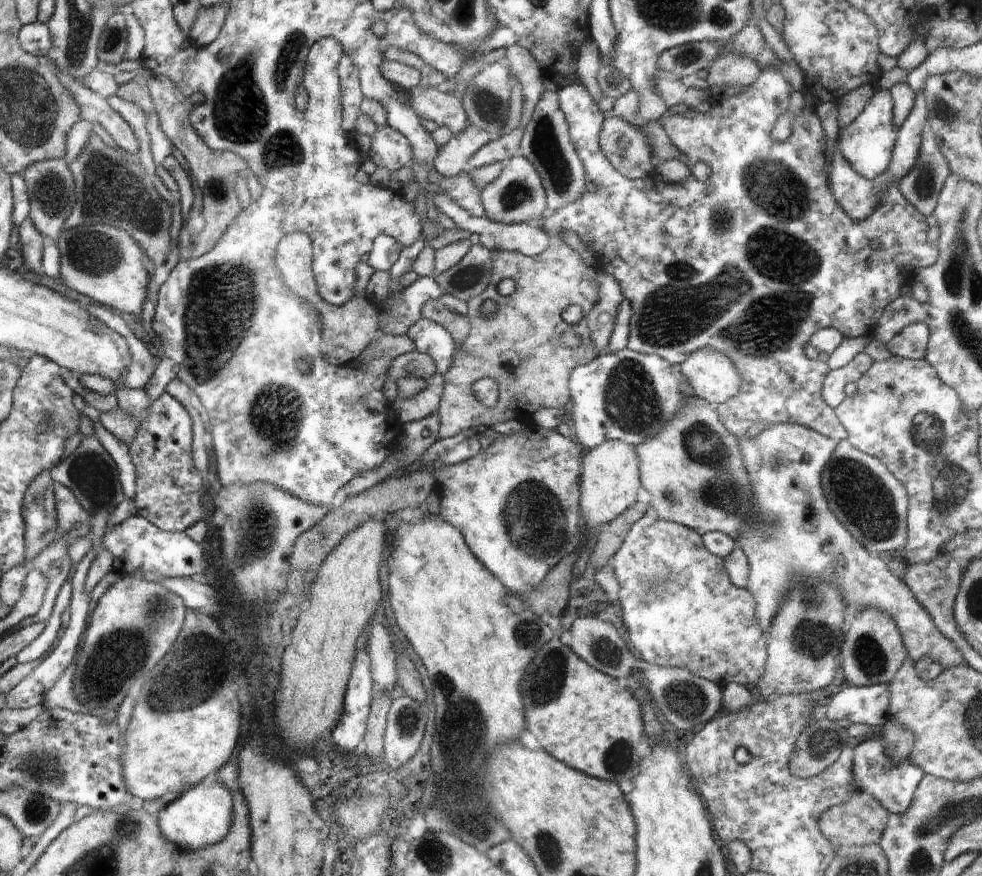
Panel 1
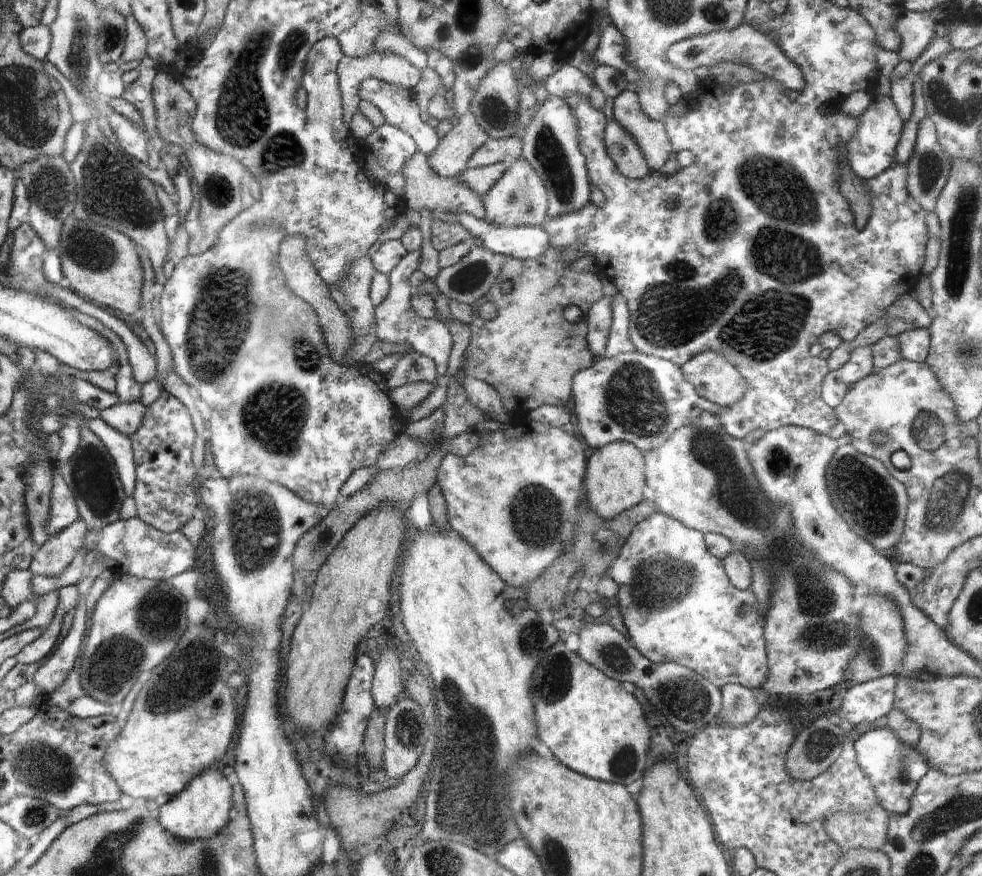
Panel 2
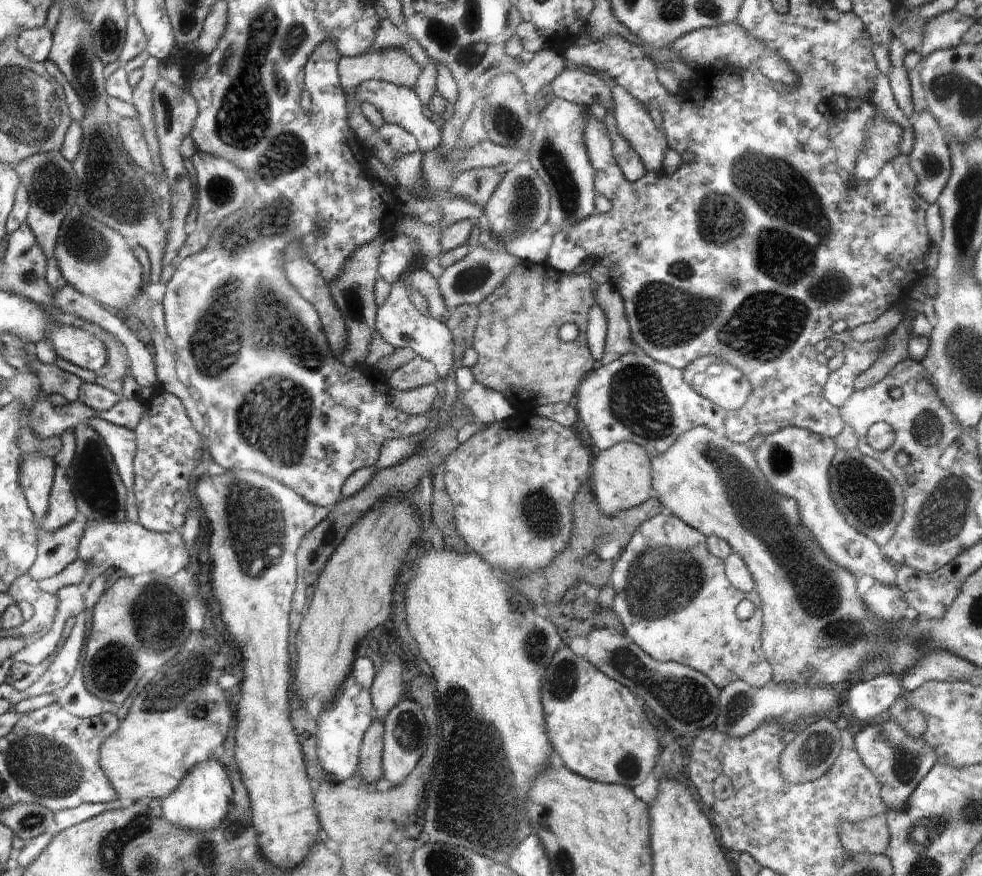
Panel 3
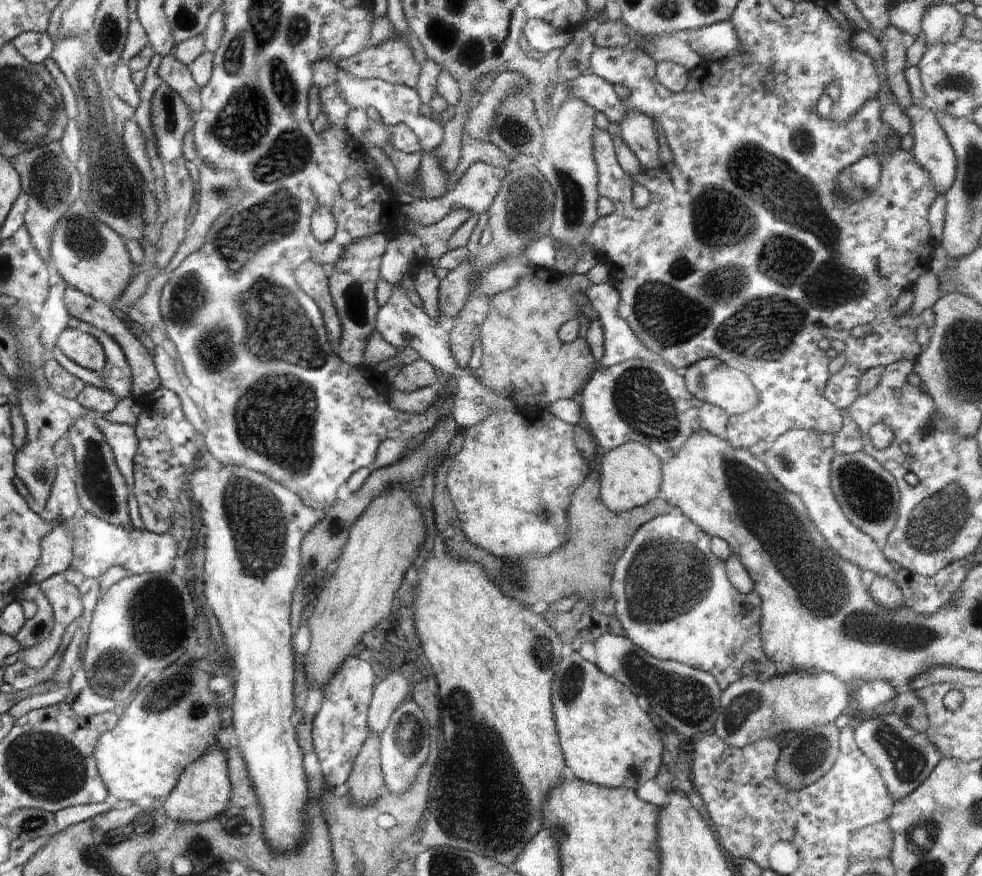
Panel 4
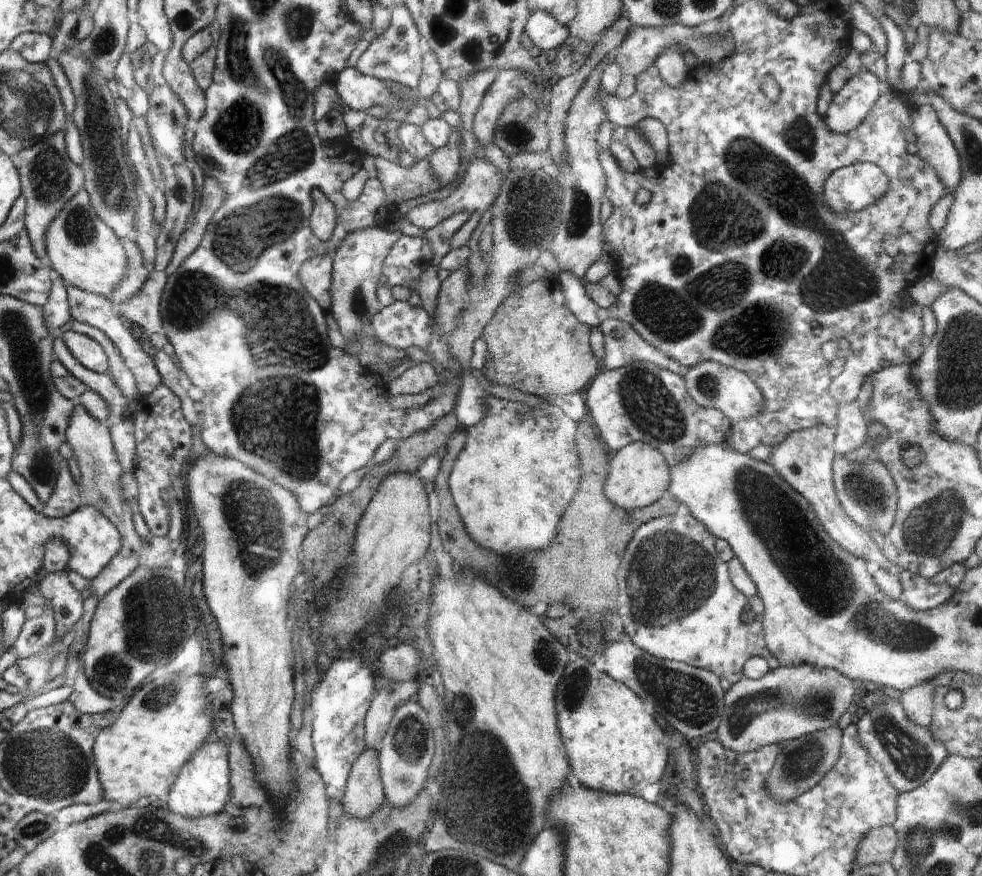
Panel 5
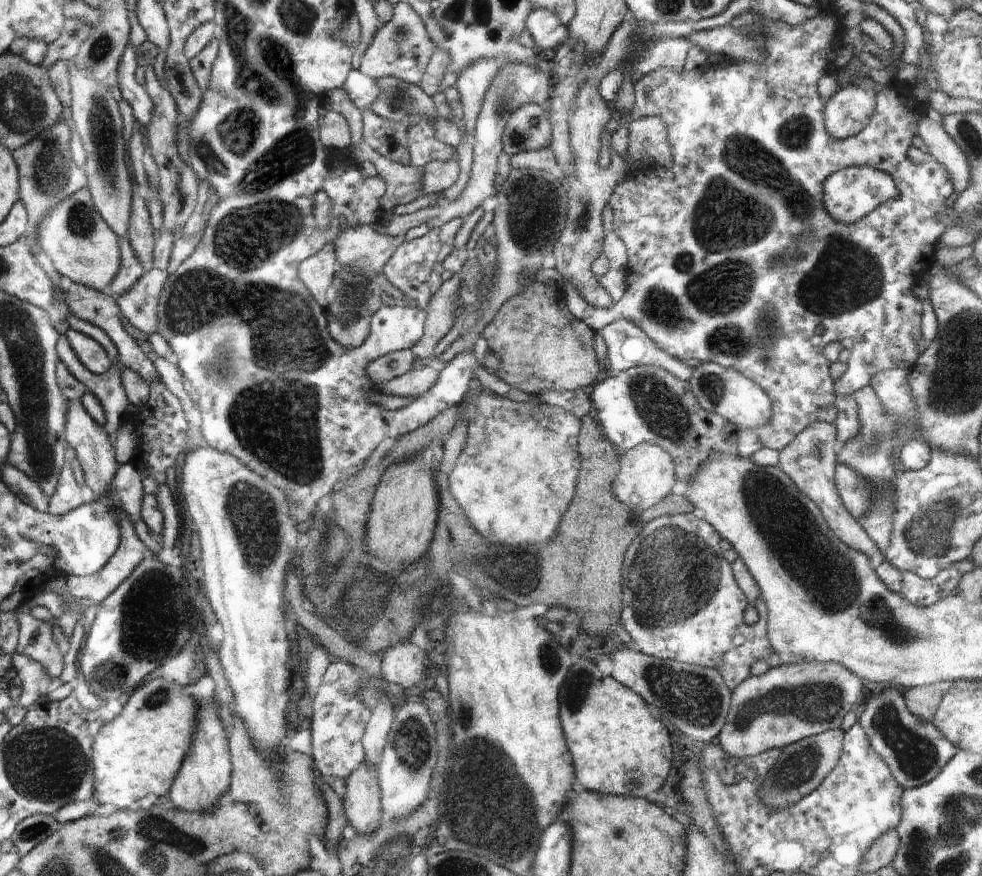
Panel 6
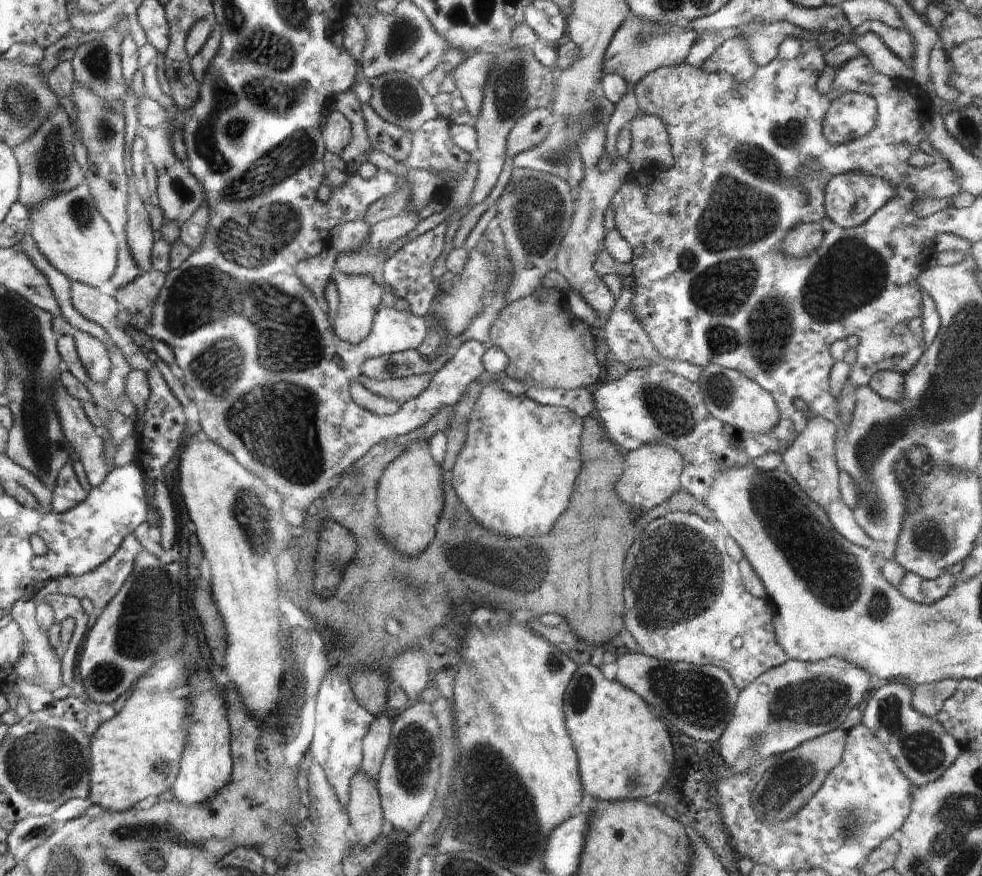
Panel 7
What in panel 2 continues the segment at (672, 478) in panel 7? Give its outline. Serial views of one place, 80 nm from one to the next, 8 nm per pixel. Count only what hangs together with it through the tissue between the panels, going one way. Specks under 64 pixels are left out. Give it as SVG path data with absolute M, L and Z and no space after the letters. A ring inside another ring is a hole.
M614 441L588 453L584 495L591 507L602 518L613 519L627 508L643 500L645 483L645 460L639 448L632 443Z

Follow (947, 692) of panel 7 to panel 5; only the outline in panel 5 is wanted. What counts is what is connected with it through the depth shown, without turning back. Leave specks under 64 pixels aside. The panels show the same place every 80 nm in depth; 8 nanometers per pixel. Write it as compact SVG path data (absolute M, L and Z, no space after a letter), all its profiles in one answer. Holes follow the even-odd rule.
M926 683L906 689L900 696L899 701L902 703L904 714L922 728L930 726L934 692L936 692L936 685Z

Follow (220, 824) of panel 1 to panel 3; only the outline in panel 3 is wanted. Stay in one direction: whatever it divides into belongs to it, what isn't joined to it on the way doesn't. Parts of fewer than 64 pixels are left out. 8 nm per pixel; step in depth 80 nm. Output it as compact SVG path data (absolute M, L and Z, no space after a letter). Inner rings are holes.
M211 756L206 762L198 763L198 768L194 768L194 772L186 776L178 792L174 791L172 795L162 799L162 816L168 822L188 832L202 832L217 827L228 812L228 802L232 798L232 792L234 790L228 780L226 768L218 762L218 758Z

